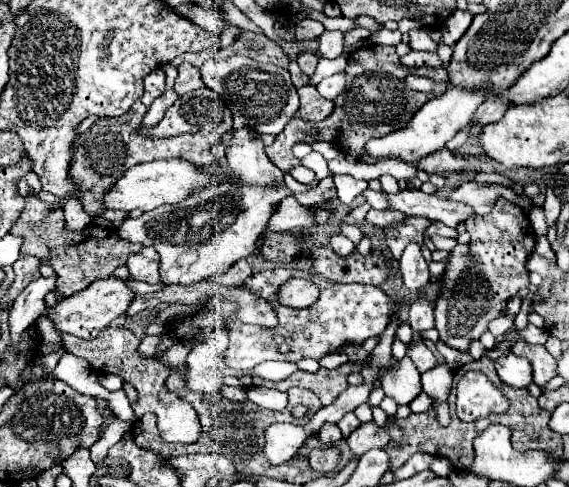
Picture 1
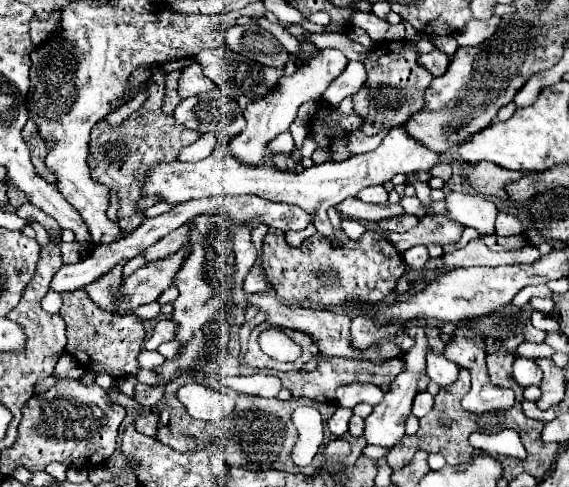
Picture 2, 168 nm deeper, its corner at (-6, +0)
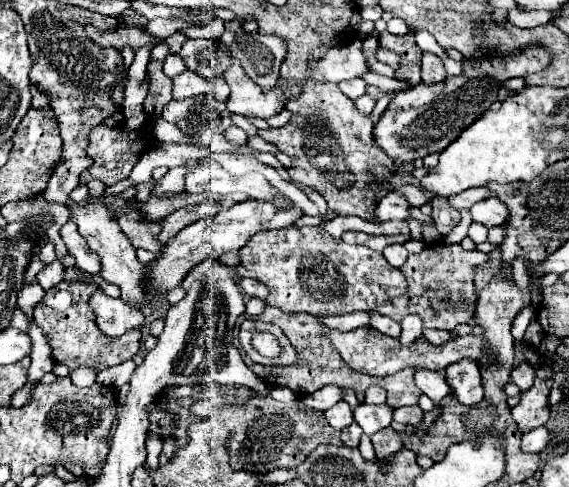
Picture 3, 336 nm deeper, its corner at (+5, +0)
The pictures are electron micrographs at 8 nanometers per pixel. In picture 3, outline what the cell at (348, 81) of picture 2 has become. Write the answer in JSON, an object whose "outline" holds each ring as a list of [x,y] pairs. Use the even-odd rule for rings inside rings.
{"outline":[[[355,78],[355,80],[345,80],[345,82],[341,82],[341,84],[339,84],[339,88],[341,88],[341,92],[343,92],[347,98],[357,100],[359,96],[363,96],[363,94],[365,94],[367,82],[365,82],[365,80],[361,80],[361,78]]]}

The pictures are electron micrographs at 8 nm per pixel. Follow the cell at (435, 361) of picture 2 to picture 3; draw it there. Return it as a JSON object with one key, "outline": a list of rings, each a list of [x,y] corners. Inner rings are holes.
{"outline":[[[415,368],[415,384],[435,404],[439,404],[451,392],[451,386],[447,384],[443,372],[435,372],[435,370],[427,370],[427,368]]]}

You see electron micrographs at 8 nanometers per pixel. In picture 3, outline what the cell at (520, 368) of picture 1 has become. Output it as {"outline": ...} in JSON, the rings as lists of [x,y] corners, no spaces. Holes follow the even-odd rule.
{"outline":[[[521,364],[519,368],[515,368],[511,372],[511,380],[521,388],[521,392],[529,390],[533,386],[533,380],[535,380],[535,368],[531,364]]]}

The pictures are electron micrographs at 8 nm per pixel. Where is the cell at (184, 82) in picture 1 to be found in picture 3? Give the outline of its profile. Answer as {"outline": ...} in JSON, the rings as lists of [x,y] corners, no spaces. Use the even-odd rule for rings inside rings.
{"outline":[[[183,72],[177,78],[173,78],[173,98],[177,100],[185,100],[191,96],[211,96],[213,94],[213,86],[195,72]]]}

